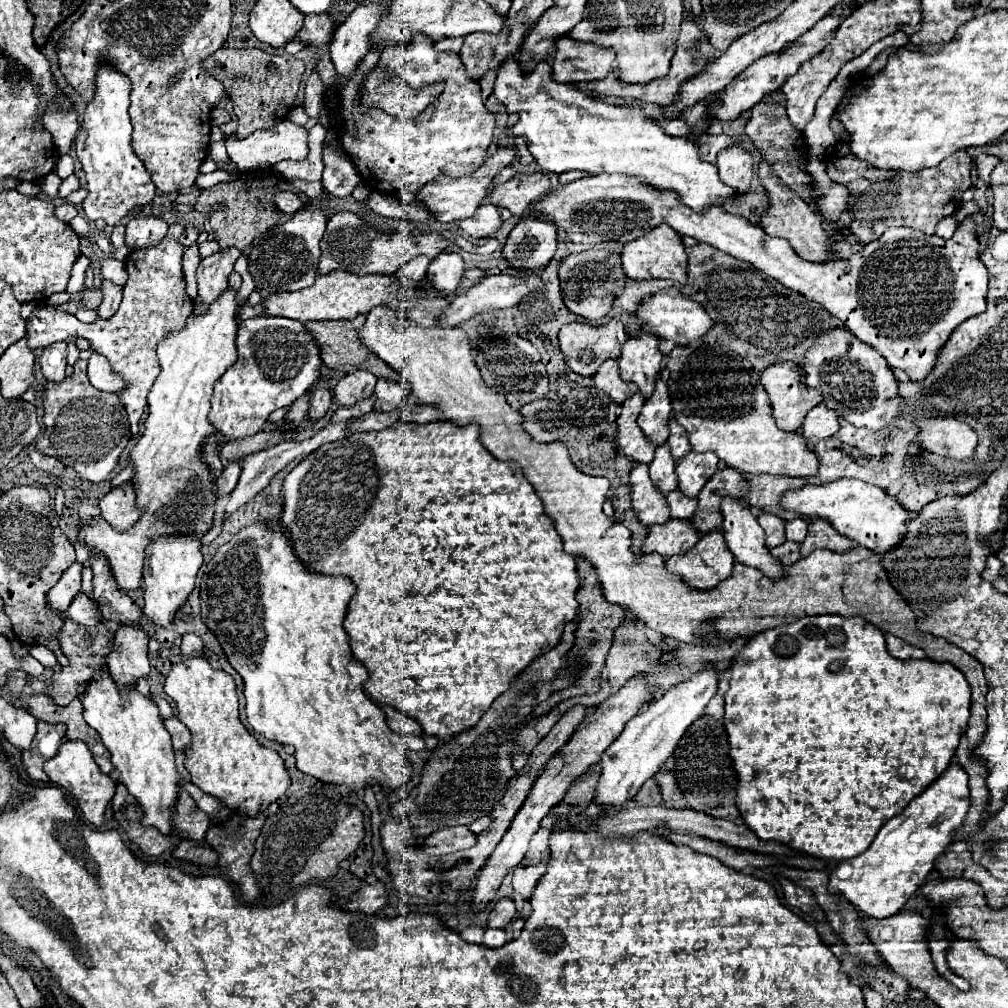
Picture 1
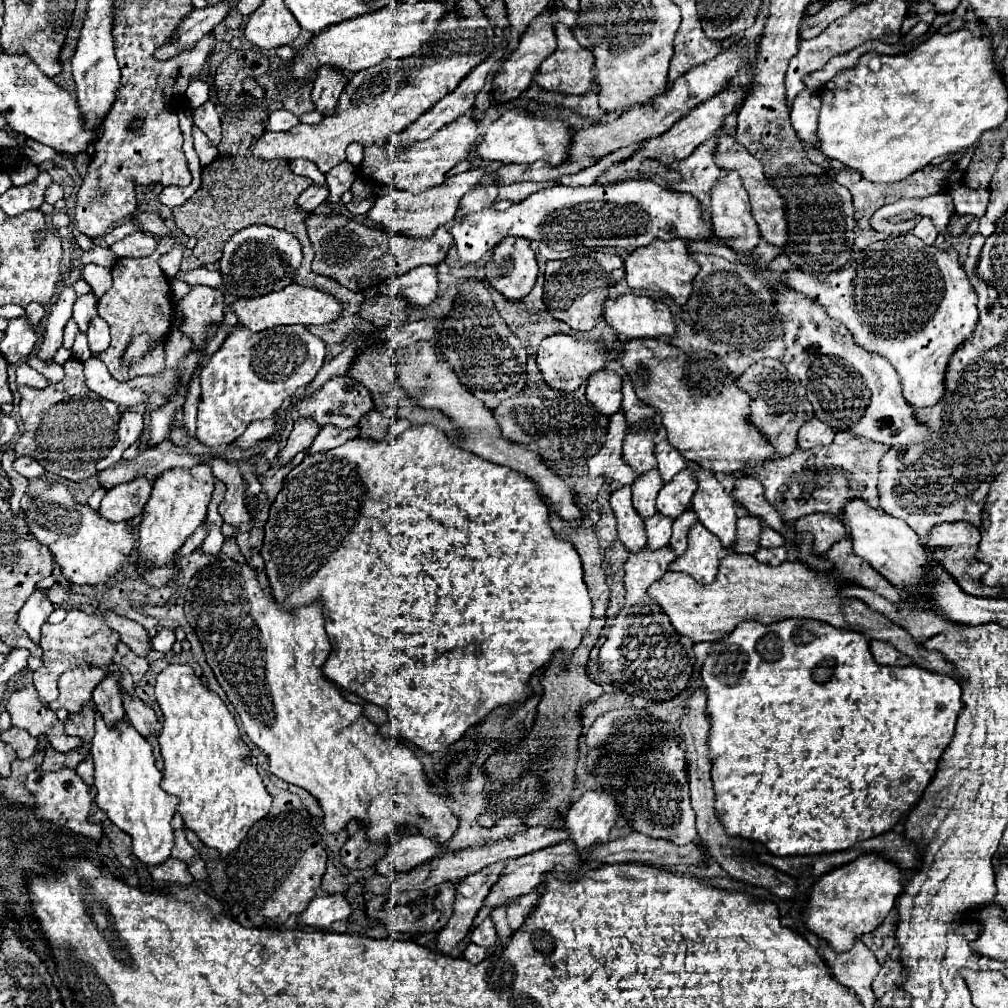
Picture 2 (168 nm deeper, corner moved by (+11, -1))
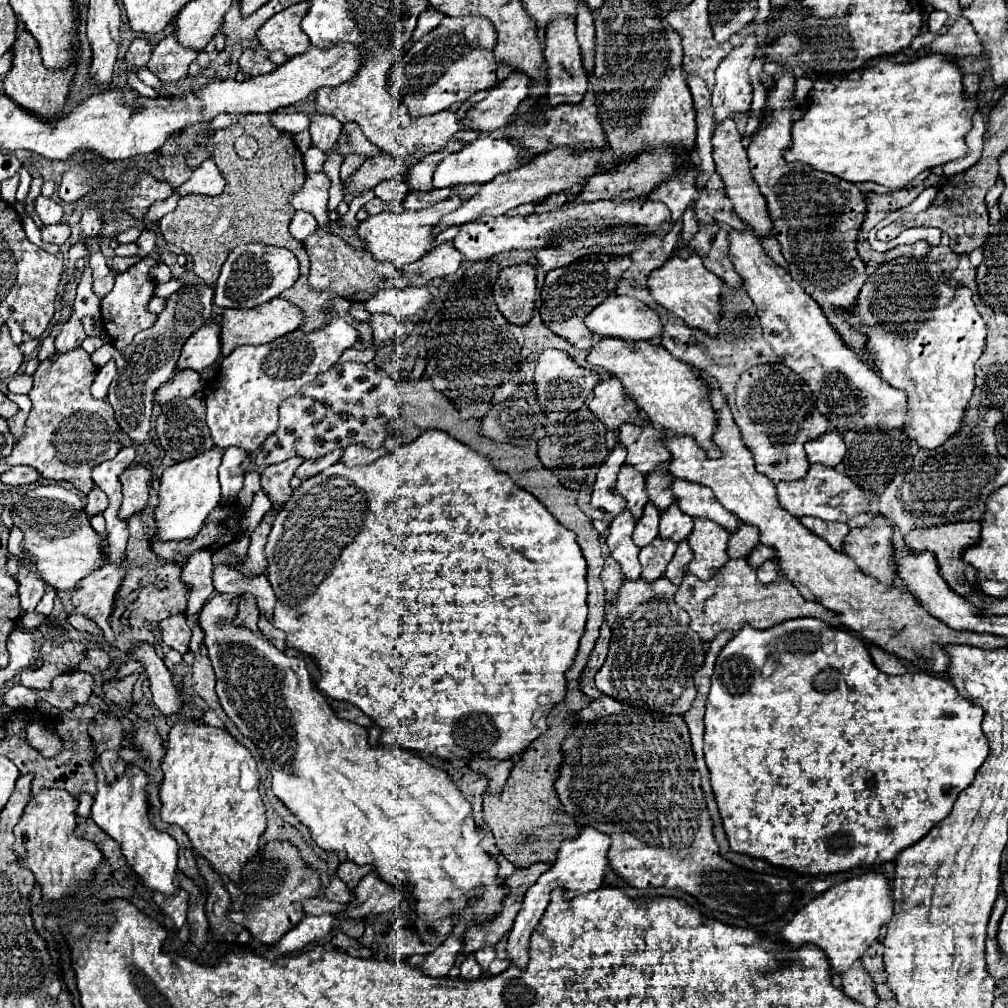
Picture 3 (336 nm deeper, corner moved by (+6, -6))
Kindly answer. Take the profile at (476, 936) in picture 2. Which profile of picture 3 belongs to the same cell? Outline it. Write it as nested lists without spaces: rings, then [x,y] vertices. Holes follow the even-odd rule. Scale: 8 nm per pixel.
[[[482,948],[482,950],[478,950],[478,954],[476,954],[476,960],[478,960],[478,964],[482,966],[482,970],[486,972],[488,970],[488,966],[490,966],[490,962],[496,958],[496,948]]]

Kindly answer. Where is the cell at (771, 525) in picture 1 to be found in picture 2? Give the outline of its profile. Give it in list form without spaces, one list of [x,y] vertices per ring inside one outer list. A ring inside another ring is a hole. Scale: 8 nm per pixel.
[[[741,517],[737,521],[737,541],[733,545],[735,553],[755,553],[759,549],[761,523],[757,517]]]

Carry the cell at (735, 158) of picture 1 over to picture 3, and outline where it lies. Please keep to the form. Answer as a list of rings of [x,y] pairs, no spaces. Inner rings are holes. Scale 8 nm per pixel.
[[[750,226],[744,230],[730,230],[728,242],[730,260],[742,276],[746,292],[754,300],[768,344],[778,358],[810,386],[818,410],[828,418],[830,426],[840,430],[864,430],[872,426],[880,430],[906,430],[906,392],[884,382],[872,366],[866,366],[862,358],[854,356],[854,350],[844,346],[826,314],[822,314],[818,302],[790,278],[786,268],[778,266],[764,252]]]

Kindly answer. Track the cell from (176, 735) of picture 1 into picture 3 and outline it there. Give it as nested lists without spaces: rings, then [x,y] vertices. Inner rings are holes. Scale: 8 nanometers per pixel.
[[[137,672],[127,676],[124,680],[112,676],[107,683],[105,682],[102,685],[105,698],[108,698],[108,700],[113,704],[130,710],[130,704],[132,704],[132,688],[138,677],[139,674]]]

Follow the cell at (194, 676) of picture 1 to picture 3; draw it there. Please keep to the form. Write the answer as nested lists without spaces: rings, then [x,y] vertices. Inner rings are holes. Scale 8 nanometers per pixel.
[[[178,720],[168,734],[168,748],[160,768],[164,772],[164,780],[160,786],[160,818],[168,824],[180,826],[188,834],[194,852],[204,856],[214,866],[214,870],[226,874],[238,884],[242,866],[258,850],[258,840],[268,822],[266,806],[262,804],[262,798],[258,794],[256,760],[252,758],[250,750],[242,742],[238,742],[226,728],[208,726],[202,720]]]

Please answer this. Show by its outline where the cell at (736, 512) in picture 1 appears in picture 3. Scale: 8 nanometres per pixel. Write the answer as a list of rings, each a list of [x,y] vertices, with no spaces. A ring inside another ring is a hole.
[[[674,480],[672,484],[674,498],[680,504],[680,510],[686,512],[692,518],[706,518],[728,530],[730,534],[738,530],[738,518],[734,518],[732,512],[728,512],[712,494],[708,486],[686,482],[686,480]]]

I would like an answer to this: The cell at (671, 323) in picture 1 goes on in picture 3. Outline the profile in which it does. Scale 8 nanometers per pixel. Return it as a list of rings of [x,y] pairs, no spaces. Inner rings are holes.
[[[610,296],[586,316],[586,326],[600,336],[630,342],[662,336],[662,322],[656,310],[630,296]]]

